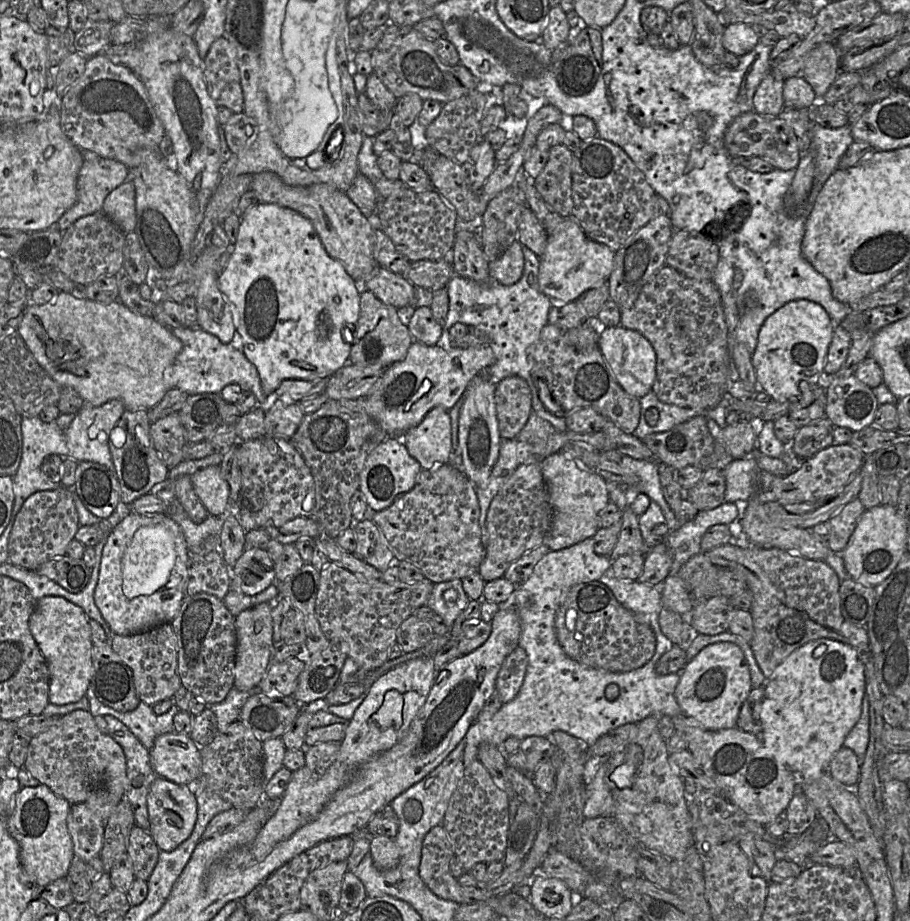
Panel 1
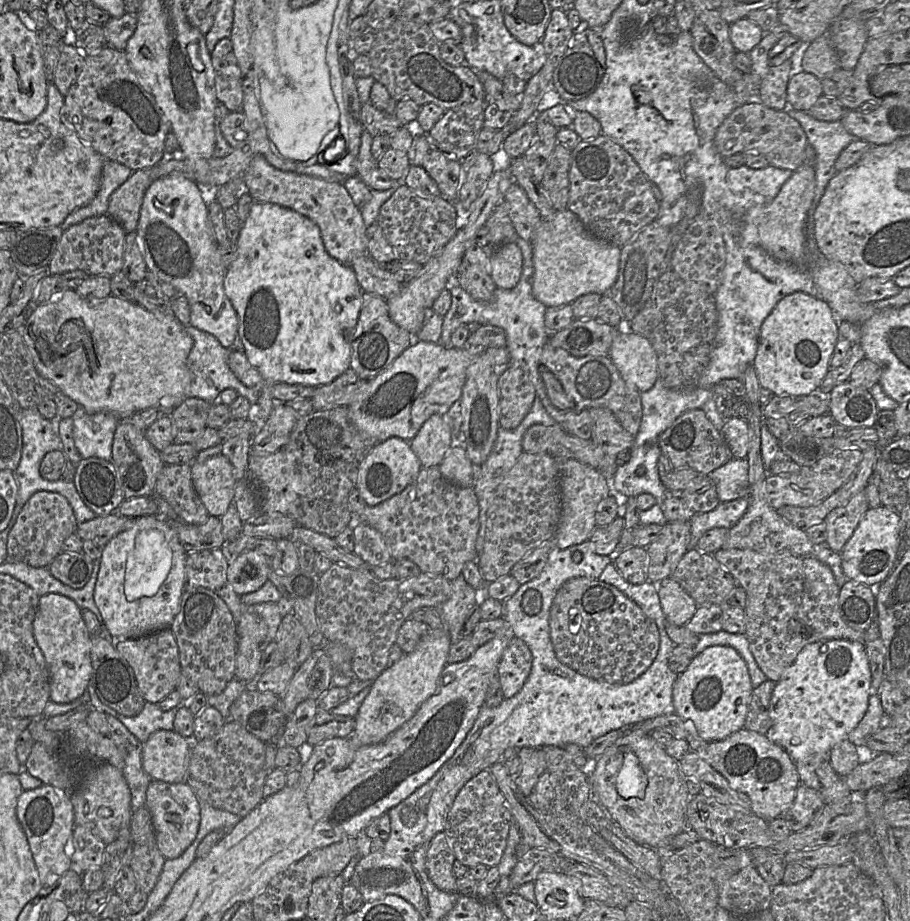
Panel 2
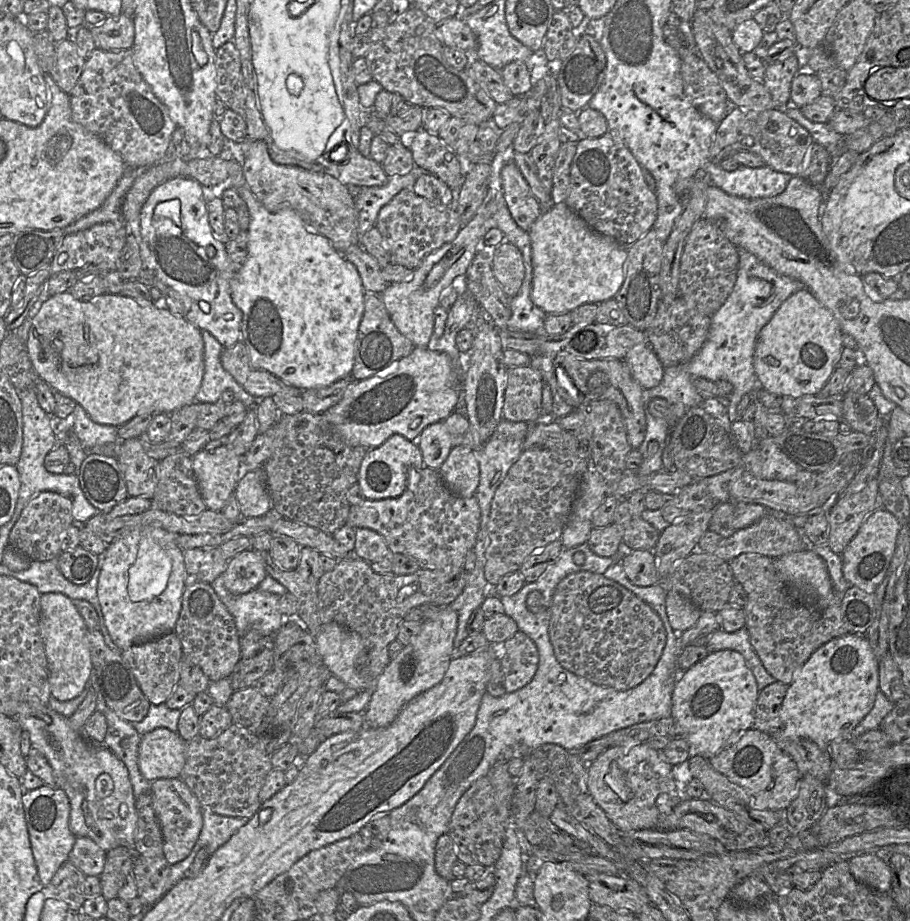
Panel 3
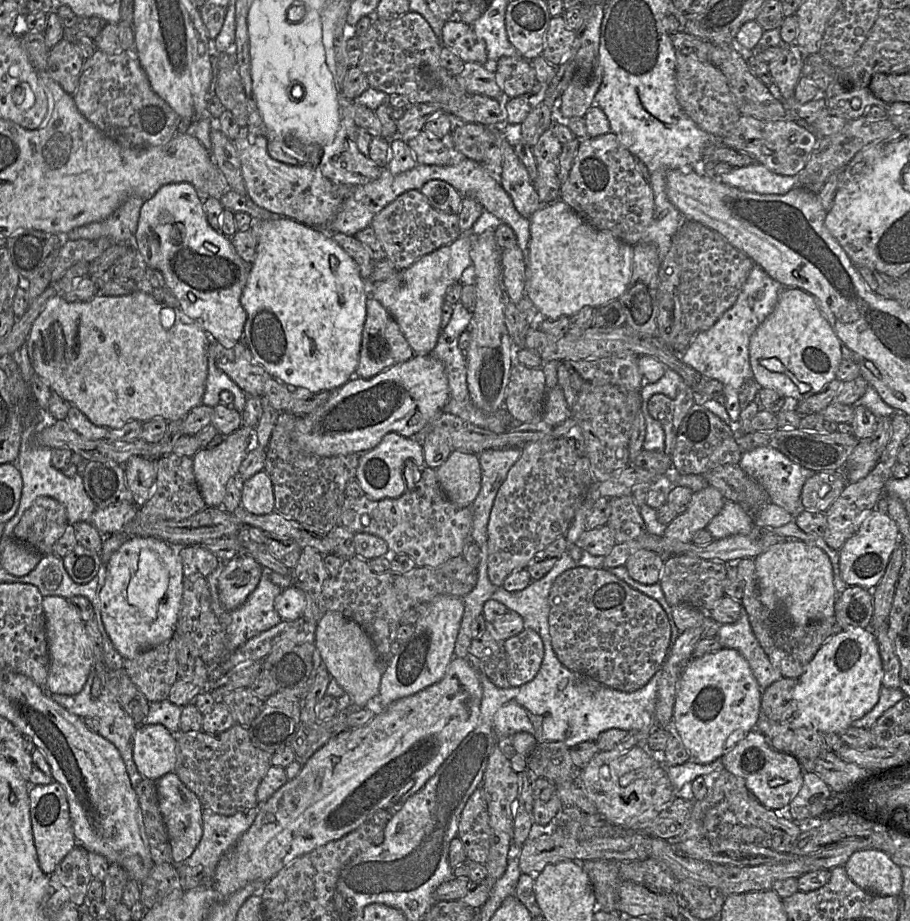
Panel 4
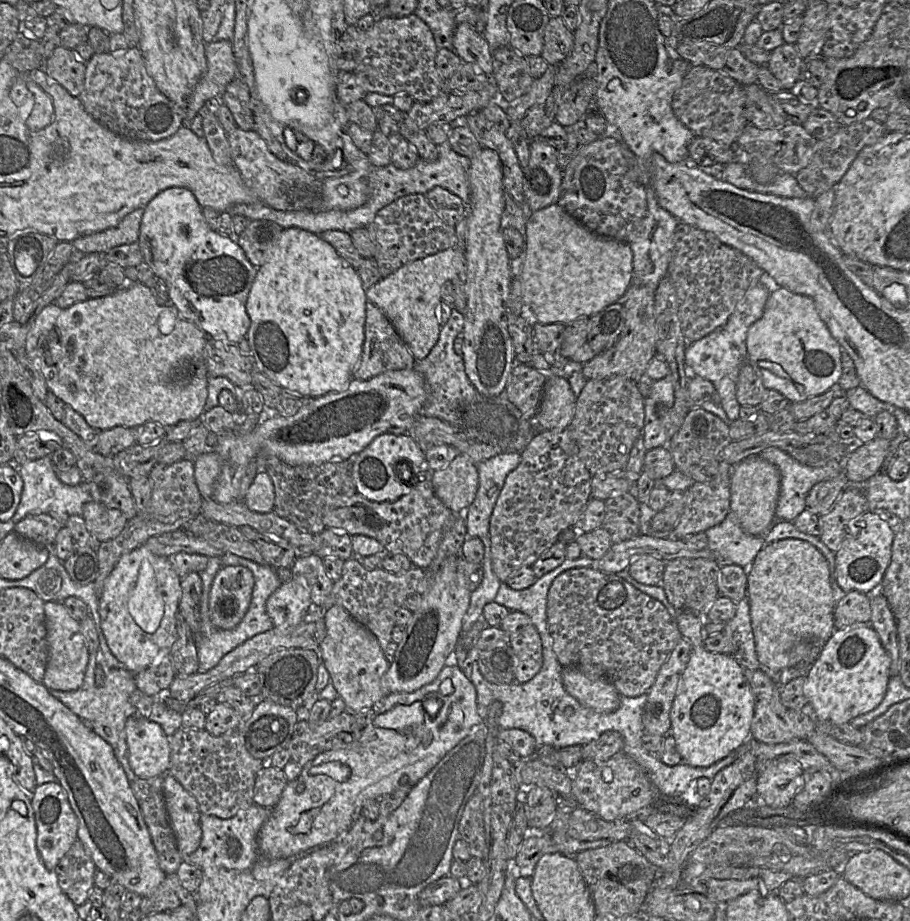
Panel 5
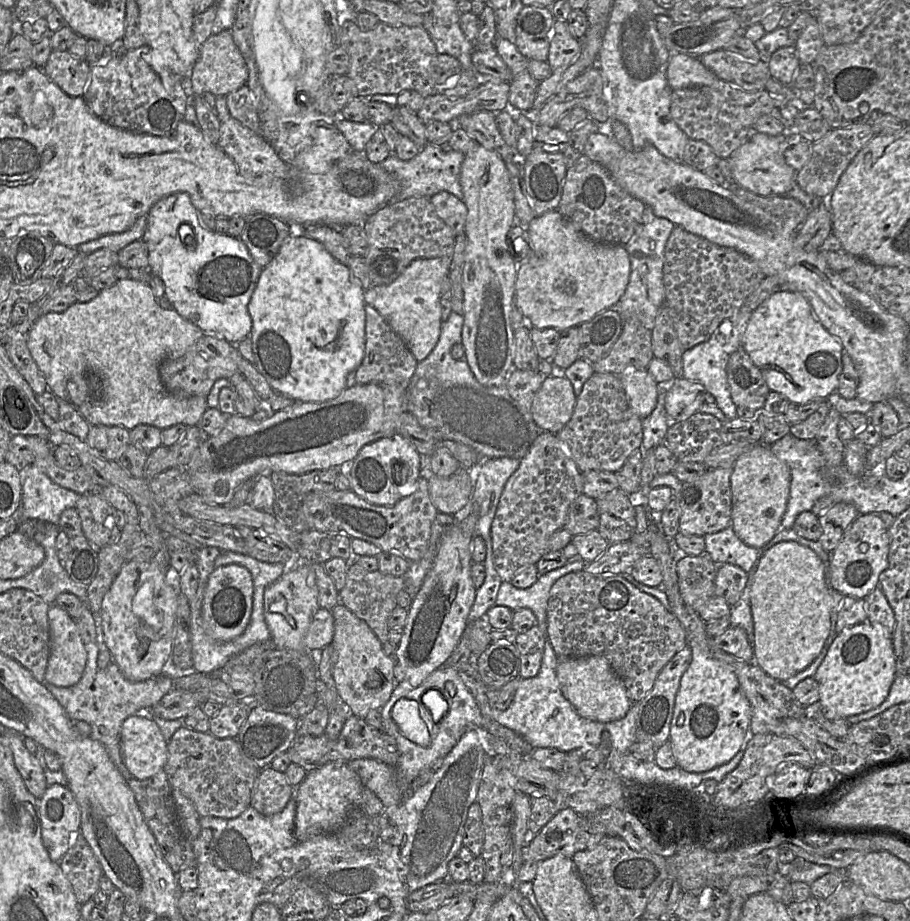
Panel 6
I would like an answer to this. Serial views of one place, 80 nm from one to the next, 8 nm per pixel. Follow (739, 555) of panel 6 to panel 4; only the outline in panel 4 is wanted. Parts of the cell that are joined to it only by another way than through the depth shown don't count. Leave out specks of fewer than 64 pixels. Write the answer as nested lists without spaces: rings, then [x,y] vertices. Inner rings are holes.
[[[727,500],[706,529],[714,540],[720,540],[734,535],[748,535],[755,527],[753,518],[739,503]]]

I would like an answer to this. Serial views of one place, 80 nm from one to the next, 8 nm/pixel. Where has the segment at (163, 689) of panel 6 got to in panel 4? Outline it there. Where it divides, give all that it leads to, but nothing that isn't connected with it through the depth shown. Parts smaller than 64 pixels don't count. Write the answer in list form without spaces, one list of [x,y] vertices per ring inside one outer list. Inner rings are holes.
[[[93,663],[86,683],[78,694],[69,696],[51,692],[50,698],[70,713],[80,717],[82,720],[83,718],[99,719],[100,727],[98,734],[116,747],[125,764],[131,785],[133,789],[135,789],[142,779],[144,779],[143,776],[138,772],[133,760],[133,736],[139,725],[137,725],[134,720],[124,711],[117,699],[107,689],[103,688],[103,692],[98,698],[93,698],[91,696],[91,687],[95,676],[96,672],[94,670]]]

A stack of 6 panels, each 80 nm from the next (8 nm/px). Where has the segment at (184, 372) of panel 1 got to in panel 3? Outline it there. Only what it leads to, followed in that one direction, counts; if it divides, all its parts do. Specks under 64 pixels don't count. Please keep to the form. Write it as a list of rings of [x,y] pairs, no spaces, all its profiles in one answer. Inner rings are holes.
[[[203,330],[201,333],[204,342],[204,374],[195,401],[197,403],[220,403],[221,393],[231,390],[235,399],[241,401],[247,408],[255,406],[258,400],[246,392],[223,368],[221,363],[223,346],[208,331]]]

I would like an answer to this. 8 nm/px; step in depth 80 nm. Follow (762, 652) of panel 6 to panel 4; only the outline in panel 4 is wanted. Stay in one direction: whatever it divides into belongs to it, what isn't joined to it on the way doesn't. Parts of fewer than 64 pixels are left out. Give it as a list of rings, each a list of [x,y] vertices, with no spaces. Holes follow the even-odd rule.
[[[800,540],[781,541],[757,556],[755,565],[759,599],[771,611],[784,611],[798,626],[828,620],[835,615],[832,564],[820,548]]]

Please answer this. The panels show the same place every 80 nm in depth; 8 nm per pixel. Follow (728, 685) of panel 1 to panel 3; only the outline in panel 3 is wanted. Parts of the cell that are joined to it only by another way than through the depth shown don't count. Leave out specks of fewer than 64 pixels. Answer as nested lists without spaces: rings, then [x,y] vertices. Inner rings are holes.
[[[724,649],[719,651],[711,651],[706,658],[693,665],[689,670],[678,675],[678,681],[674,686],[672,693],[672,716],[679,725],[680,736],[676,738],[685,738],[690,745],[690,757],[701,755],[704,758],[710,760],[714,756],[718,755],[723,749],[726,748],[728,739],[734,732],[747,731],[753,728],[754,723],[754,712],[759,696],[759,689],[751,669],[746,663],[745,658],[742,654],[731,649]]]

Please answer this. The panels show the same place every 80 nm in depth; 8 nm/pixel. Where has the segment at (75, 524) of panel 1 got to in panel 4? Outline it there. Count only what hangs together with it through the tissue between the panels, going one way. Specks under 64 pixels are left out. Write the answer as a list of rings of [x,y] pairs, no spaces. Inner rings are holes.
[[[38,497],[14,528],[13,538],[42,555],[48,555],[68,524],[61,503],[50,497]]]

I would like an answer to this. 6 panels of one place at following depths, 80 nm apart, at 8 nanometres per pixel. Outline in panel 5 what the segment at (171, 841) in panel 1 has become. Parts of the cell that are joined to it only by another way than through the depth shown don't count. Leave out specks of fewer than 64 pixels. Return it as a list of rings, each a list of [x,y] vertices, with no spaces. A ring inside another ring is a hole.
[[[170,774],[164,775],[162,788],[177,848],[187,858],[199,847],[202,838],[199,805]]]

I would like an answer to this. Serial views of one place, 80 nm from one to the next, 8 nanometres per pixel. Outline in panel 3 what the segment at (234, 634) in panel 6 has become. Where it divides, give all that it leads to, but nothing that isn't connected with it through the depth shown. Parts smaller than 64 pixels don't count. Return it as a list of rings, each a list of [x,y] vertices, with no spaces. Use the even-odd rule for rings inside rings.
[[[249,549],[228,561],[224,582],[231,594],[241,595],[258,588],[266,575],[264,561],[259,552]]]

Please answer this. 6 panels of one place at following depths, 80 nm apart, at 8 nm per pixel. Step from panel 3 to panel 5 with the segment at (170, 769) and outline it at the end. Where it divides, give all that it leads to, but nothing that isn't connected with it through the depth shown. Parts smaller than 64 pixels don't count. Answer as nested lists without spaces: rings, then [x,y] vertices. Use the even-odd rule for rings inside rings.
[[[133,715],[125,724],[129,765],[141,779],[164,776],[169,769],[170,744],[161,726]]]

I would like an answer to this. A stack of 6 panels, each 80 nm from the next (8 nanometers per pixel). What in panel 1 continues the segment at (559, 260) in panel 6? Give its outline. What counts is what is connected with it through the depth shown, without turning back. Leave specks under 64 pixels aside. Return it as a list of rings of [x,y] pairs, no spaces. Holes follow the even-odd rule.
[[[571,216],[562,222],[547,236],[544,252],[539,257],[538,284],[540,291],[555,303],[576,301],[585,291],[607,283],[614,266],[614,252],[606,245],[591,240],[586,236],[578,222]]]

